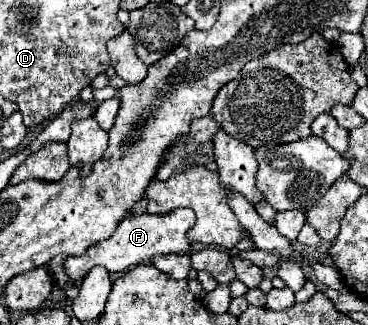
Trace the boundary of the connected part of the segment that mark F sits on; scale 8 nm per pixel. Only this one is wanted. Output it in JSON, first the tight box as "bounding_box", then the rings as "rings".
{"bounding_box":[65,207,195,281],"rings":[[[189,207],[185,209],[177,209],[165,215],[131,215],[127,219],[123,219],[117,227],[117,231],[107,239],[107,241],[99,241],[95,245],[91,245],[85,255],[79,257],[69,257],[65,261],[65,271],[73,281],[81,281],[91,267],[101,265],[105,267],[109,273],[123,273],[129,267],[147,263],[153,255],[163,255],[163,253],[189,253],[191,251],[191,241],[187,237],[189,229],[195,223],[195,213],[189,211]]]}

